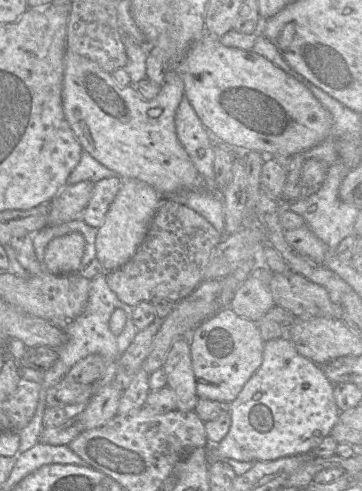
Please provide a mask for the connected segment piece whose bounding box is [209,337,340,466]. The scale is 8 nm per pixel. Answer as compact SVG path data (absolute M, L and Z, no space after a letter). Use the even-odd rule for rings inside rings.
M287 337L265 342L263 363L231 403L230 430L217 447L209 451L209 466L226 458L242 462L268 462L294 455L308 455L330 435L339 417L334 386L320 366L300 355Z

